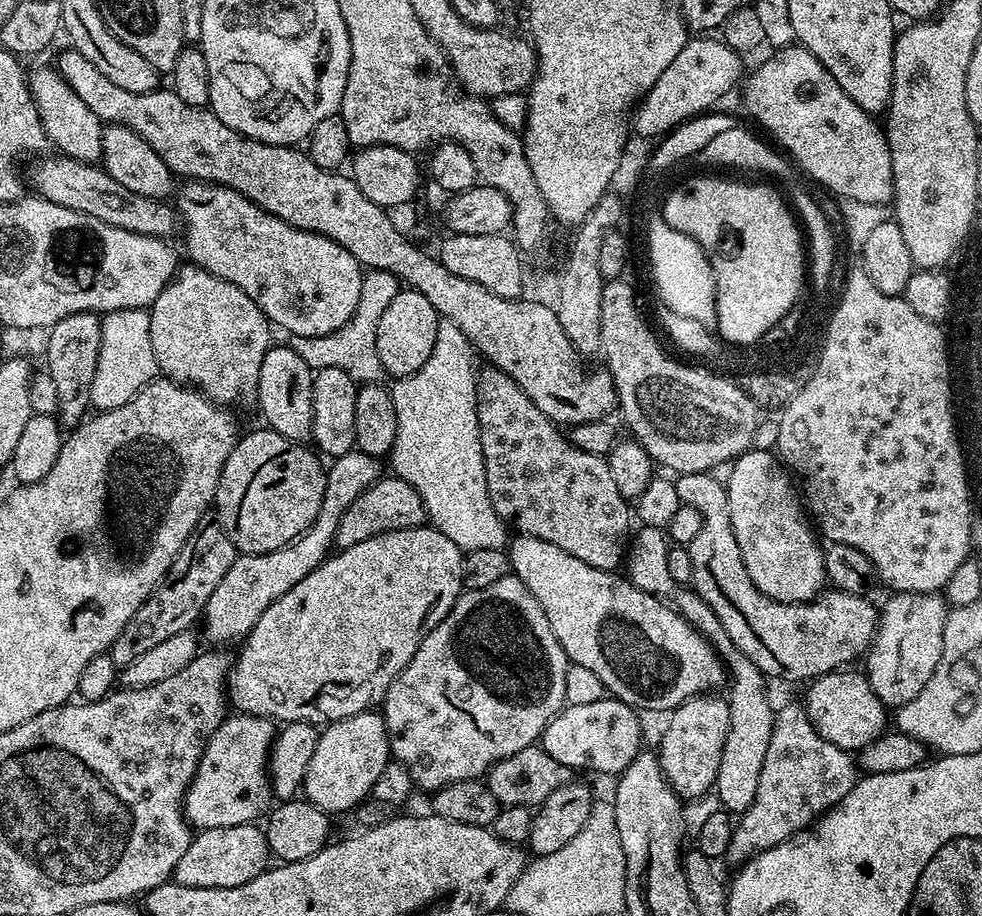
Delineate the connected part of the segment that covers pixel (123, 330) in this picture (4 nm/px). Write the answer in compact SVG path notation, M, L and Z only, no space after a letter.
M123 308L107 313L102 320L102 342L98 354L98 366L94 370L94 382L88 390L91 407L109 412L118 406L126 406L147 384L157 379L158 369L154 358L154 346L150 342L150 318L148 308Z

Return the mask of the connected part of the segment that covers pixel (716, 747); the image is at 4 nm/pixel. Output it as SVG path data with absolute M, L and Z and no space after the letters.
M695 694L688 700L671 709L664 728L664 737L660 740L658 755L664 777L672 789L681 797L700 796L716 783L719 763L722 762L722 750L730 730L730 710L727 699L720 696L702 696Z

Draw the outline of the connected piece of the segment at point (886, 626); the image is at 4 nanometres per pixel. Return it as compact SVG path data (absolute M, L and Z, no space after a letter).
M892 594L879 609L876 635L866 653L867 684L880 704L898 710L920 693L931 678L944 651L944 627L950 611L940 594Z

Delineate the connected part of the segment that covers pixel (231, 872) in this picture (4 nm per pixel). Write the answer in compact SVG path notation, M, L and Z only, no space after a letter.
M241 822L229 828L205 828L191 841L176 866L174 880L186 888L242 886L269 867L268 838L252 824Z

